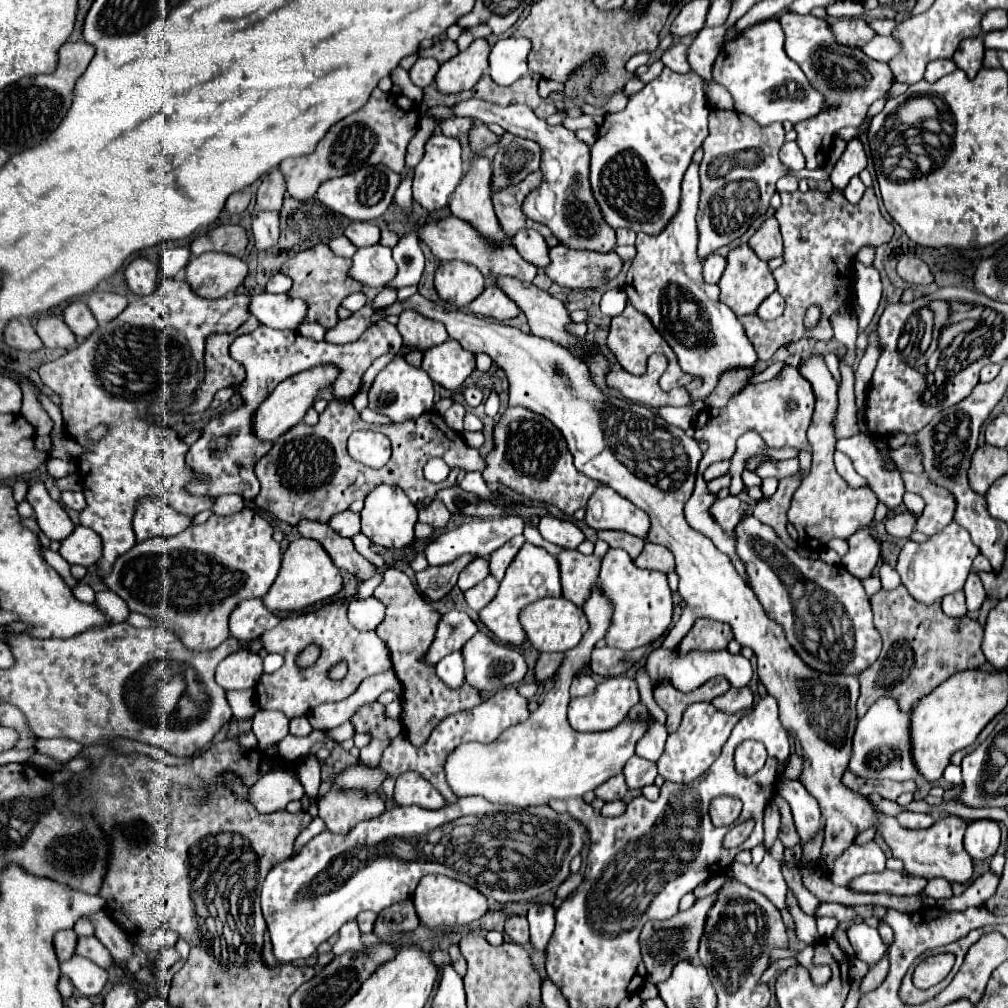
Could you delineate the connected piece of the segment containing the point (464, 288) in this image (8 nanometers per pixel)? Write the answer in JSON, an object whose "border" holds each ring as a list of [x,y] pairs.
{"border":[[[446,261],[436,269],[434,287],[442,301],[466,307],[484,291],[484,275],[474,265]]]}

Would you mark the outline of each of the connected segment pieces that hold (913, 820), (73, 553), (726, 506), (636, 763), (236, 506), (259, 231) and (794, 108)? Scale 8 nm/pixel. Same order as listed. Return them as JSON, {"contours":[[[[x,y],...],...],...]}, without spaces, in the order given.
{"contours":[[[[900,813],[896,819],[906,829],[928,829],[934,823],[934,819],[926,813]]],[[[78,525],[70,537],[62,541],[60,555],[70,565],[84,565],[90,567],[100,561],[102,557],[102,541],[96,537],[96,531]]],[[[728,495],[726,499],[714,501],[714,505],[710,507],[710,515],[714,521],[718,521],[718,525],[724,531],[732,531],[732,527],[736,525],[736,521],[740,519],[740,513],[744,513],[744,509],[748,509],[748,503],[740,501],[738,497]]],[[[634,755],[624,765],[624,779],[628,789],[642,789],[644,785],[652,785],[656,775],[656,765],[652,765],[652,761],[644,761],[638,755]]],[[[237,494],[222,495],[214,503],[214,513],[216,515],[234,515],[244,508],[244,500]]],[[[260,211],[254,221],[252,221],[252,231],[256,239],[256,247],[266,251],[270,249],[280,235],[280,223],[278,223],[280,213],[278,211]]],[[[778,19],[752,25],[736,39],[728,41],[714,61],[712,77],[730,91],[736,111],[750,115],[760,125],[776,121],[800,123],[832,107],[826,97],[810,85],[798,65],[784,53],[784,33]]]]}

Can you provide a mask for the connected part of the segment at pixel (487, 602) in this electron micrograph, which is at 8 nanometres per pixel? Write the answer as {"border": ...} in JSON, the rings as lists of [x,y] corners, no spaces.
{"border":[[[532,543],[522,545],[522,549],[514,557],[510,569],[506,571],[506,577],[500,583],[500,589],[498,589],[498,581],[490,575],[480,585],[476,585],[464,593],[468,607],[474,611],[480,611],[480,621],[502,643],[508,643],[514,647],[520,647],[526,641],[526,631],[520,625],[520,611],[538,599],[560,597],[560,595],[562,595],[562,587],[560,587],[558,559],[552,557],[546,549],[536,547]]]}

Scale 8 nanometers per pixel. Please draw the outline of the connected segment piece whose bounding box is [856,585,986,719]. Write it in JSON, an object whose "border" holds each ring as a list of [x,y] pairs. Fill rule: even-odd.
{"border":[[[898,585],[892,591],[880,589],[876,595],[870,597],[870,601],[874,611],[874,625],[880,631],[884,645],[874,665],[870,665],[866,671],[858,675],[860,679],[860,697],[856,705],[858,719],[864,717],[864,713],[870,709],[870,705],[874,705],[874,701],[886,695],[898,701],[902,713],[908,713],[920,697],[928,695],[934,687],[944,683],[954,673],[978,669],[982,663],[986,663],[986,657],[980,649],[984,631],[978,621],[970,617],[952,619],[944,615],[940,601],[932,605],[914,601],[914,597],[908,593],[904,585]],[[936,621],[956,621],[956,627],[952,629],[950,635],[946,635],[946,639],[938,639]]]}

